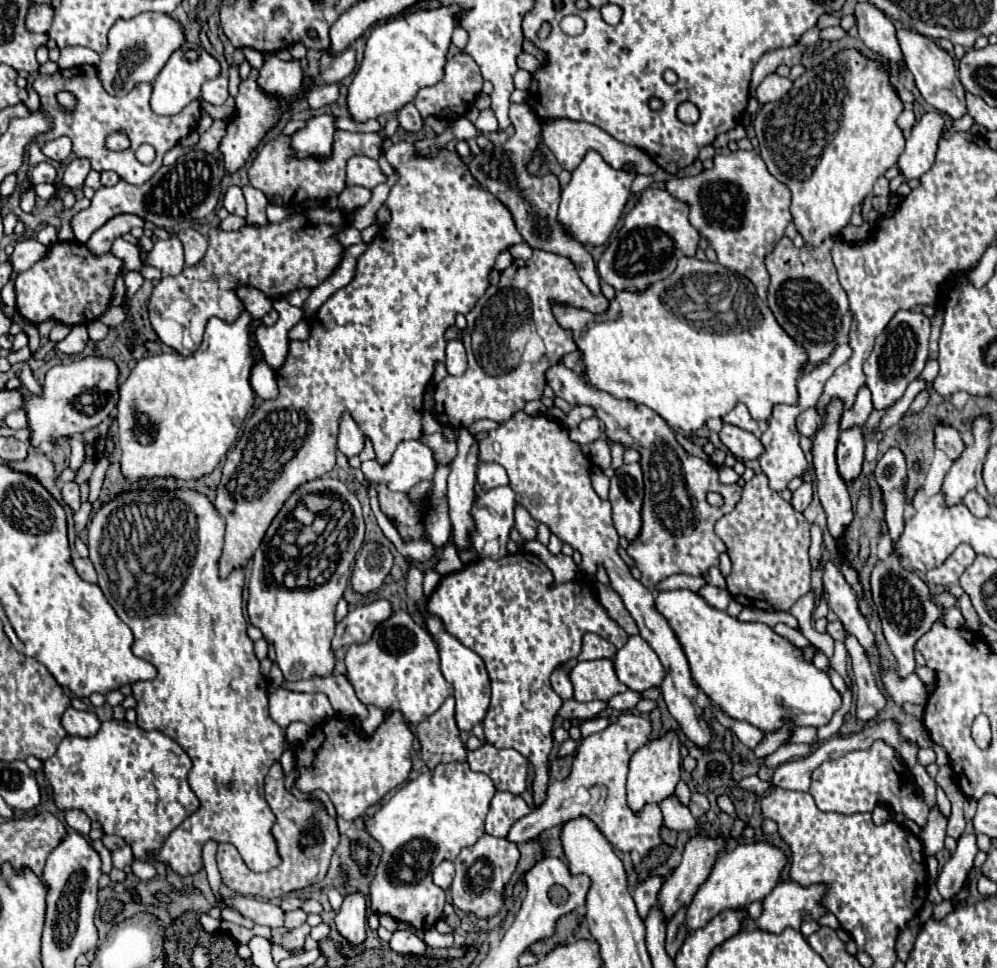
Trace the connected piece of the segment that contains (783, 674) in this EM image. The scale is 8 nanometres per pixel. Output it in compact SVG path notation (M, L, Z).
M691 590L661 592L655 598L655 606L677 634L697 686L731 718L747 720L765 732L773 732L783 728L785 722L791 722L793 726L819 728L829 724L833 712L839 710L841 694L833 688L831 678L823 670L817 670L813 662L805 660L801 648L793 646L787 638L775 634L767 624L739 622L727 612L711 608L699 594Z

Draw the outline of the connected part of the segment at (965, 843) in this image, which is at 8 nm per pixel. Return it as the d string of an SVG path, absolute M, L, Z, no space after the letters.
M975 832L963 834L957 840L957 850L955 850L953 858L943 866L943 870L939 872L939 878L937 878L937 888L943 898L951 898L961 890L969 870L973 868L973 858L977 852L979 852L979 848L977 848Z

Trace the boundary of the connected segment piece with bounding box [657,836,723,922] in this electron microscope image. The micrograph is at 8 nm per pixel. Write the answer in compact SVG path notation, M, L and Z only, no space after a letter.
M695 836L695 838L689 840L689 844L685 846L685 852L683 852L681 864L673 870L673 874L663 882L663 886L659 890L659 902L657 902L657 906L659 906L665 922L669 922L671 916L675 916L675 912L679 908L687 906L693 900L697 888L707 880L707 876L711 872L711 866L715 864L715 858L717 858L719 850L723 850L723 840L721 838L713 840L709 836Z

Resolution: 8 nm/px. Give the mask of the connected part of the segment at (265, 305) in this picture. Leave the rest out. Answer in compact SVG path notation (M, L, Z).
M237 286L237 296L243 302L243 306L251 312L251 316L255 318L255 322L251 324L253 328L259 324L259 318L271 310L271 298L267 298L263 292L259 292L257 288L251 286Z

